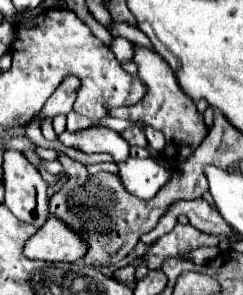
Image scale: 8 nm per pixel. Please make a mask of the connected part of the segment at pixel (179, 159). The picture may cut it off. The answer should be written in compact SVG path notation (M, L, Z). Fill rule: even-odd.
M135 45L135 63L139 65L141 81L147 85L147 93L141 99L141 103L113 109L111 115L119 117L119 119L143 121L143 123L151 125L153 129L161 131L167 139L167 145L161 151L161 159L167 165L171 165L173 169L181 169L181 165L187 161L187 157L193 153L193 149L197 149L201 145L201 141L205 139L207 125L203 121L203 115L197 111L195 101L191 97L187 97L185 91L179 87L179 81L177 81L177 75L173 73L173 69L169 69L169 65L153 49Z

